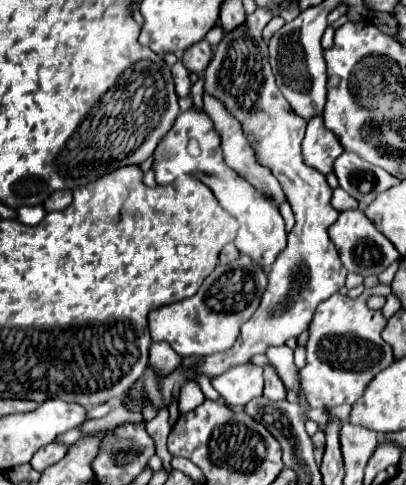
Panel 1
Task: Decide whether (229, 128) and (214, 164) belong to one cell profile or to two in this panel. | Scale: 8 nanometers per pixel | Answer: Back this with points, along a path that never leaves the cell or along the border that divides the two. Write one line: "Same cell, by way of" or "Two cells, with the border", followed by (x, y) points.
Two cells, with the border (203, 109), (212, 119), (213, 125), (220, 133), (221, 151), (223, 151), (225, 163), (230, 168), (233, 168), (237, 175), (244, 176), (249, 183)

